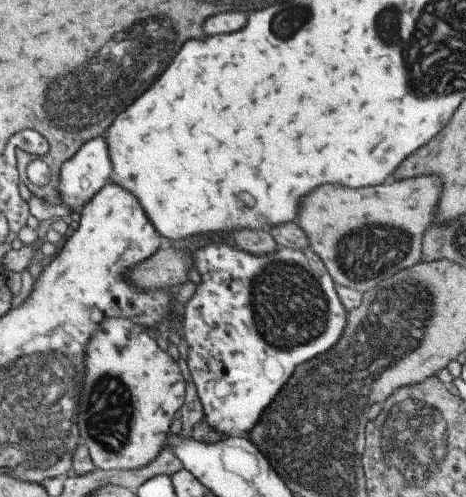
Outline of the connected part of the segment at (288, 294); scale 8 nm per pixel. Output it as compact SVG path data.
M206 244L204 248L200 248L198 252L192 253L192 262L202 277L202 282L198 285L198 289L194 292L194 296L181 307L182 336L188 343L188 368L192 376L193 383L203 406L203 420L208 426L212 426L218 434L225 437L233 428L242 433L250 434L248 430L254 428L258 424L258 418L262 416L264 408L272 402L272 398L276 396L278 388L282 388L286 384L286 380L290 380L290 376L294 374L296 366L326 352L342 334L344 330L344 322L348 320L348 310L342 306L338 294L336 294L336 284L330 276L326 265L322 259L312 250L294 250L294 248L280 247L274 254L264 254L264 256L252 256L243 250L236 250L232 246L226 244Z

